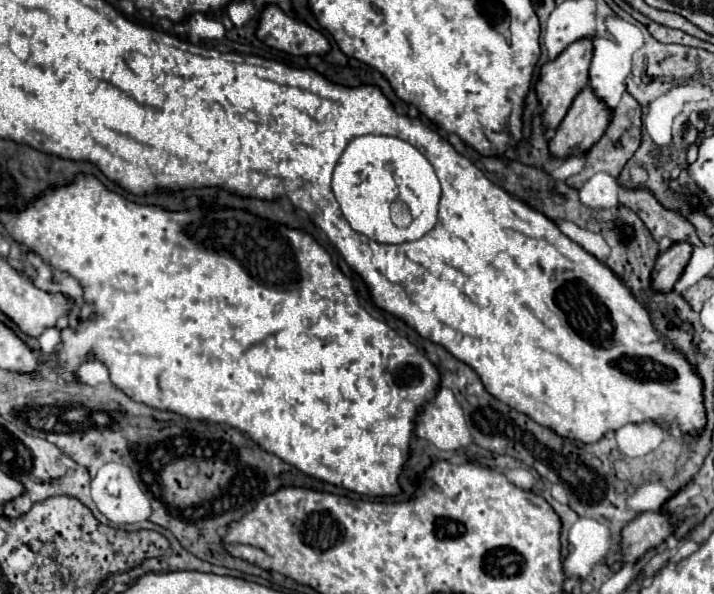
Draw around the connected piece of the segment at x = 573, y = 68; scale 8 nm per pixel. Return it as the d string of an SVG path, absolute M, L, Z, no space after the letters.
M580 39L568 45L554 61L548 61L540 69L540 79L536 81L536 97L544 109L542 123L546 129L554 129L564 119L574 97L588 85L588 67L592 59L592 39Z

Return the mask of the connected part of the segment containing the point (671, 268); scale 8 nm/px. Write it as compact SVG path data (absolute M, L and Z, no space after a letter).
M674 243L668 251L660 253L650 277L652 289L658 293L672 291L674 283L678 281L690 259L690 253L692 253L692 245L688 243Z

